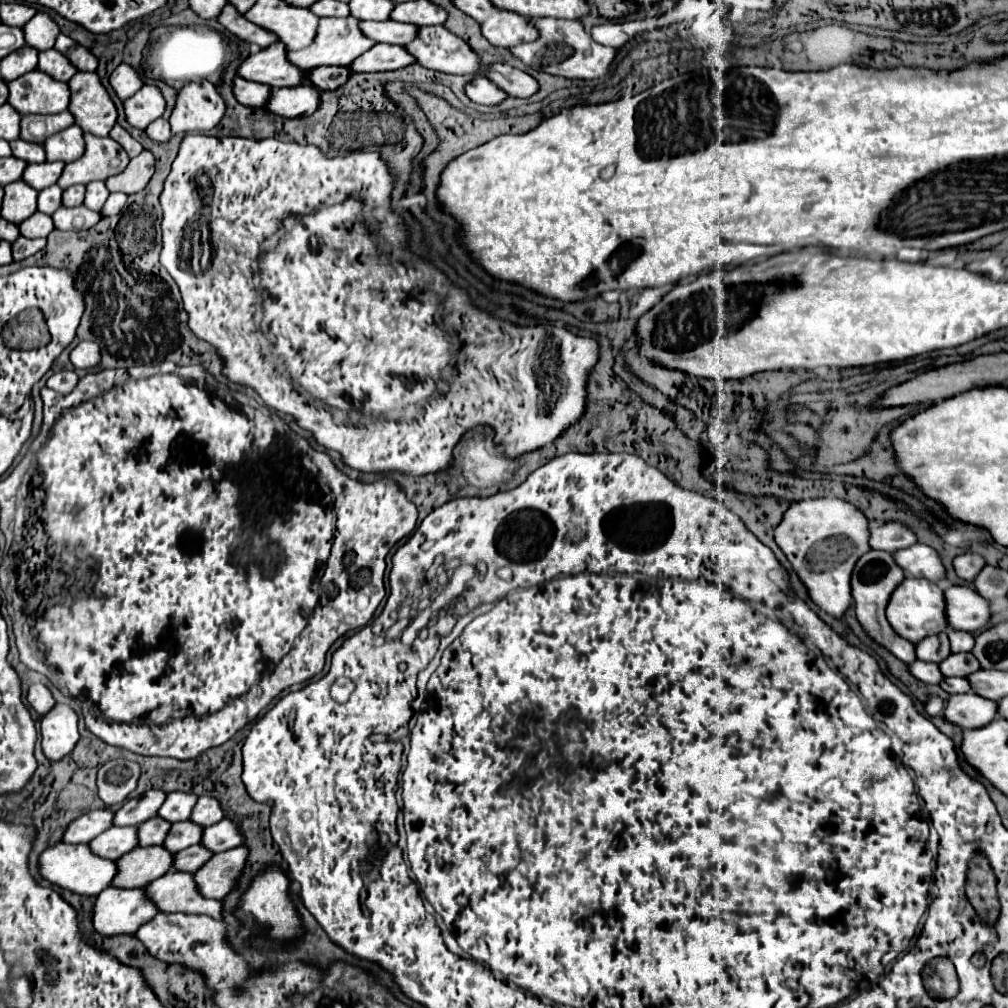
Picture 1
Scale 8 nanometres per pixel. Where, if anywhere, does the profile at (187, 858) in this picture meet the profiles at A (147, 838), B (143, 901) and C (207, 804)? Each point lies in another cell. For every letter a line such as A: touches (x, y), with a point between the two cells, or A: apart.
A: apart
B: apart
C: apart

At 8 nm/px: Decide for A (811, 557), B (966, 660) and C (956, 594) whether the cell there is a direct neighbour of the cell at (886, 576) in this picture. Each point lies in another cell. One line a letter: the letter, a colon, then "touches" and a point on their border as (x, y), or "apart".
A: touches (852, 572)
B: apart
C: apart

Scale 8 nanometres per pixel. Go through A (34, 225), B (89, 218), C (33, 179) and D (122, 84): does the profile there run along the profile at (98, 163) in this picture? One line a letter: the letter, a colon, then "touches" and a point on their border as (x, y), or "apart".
A: apart
B: apart
C: touches (60, 174)
D: apart

